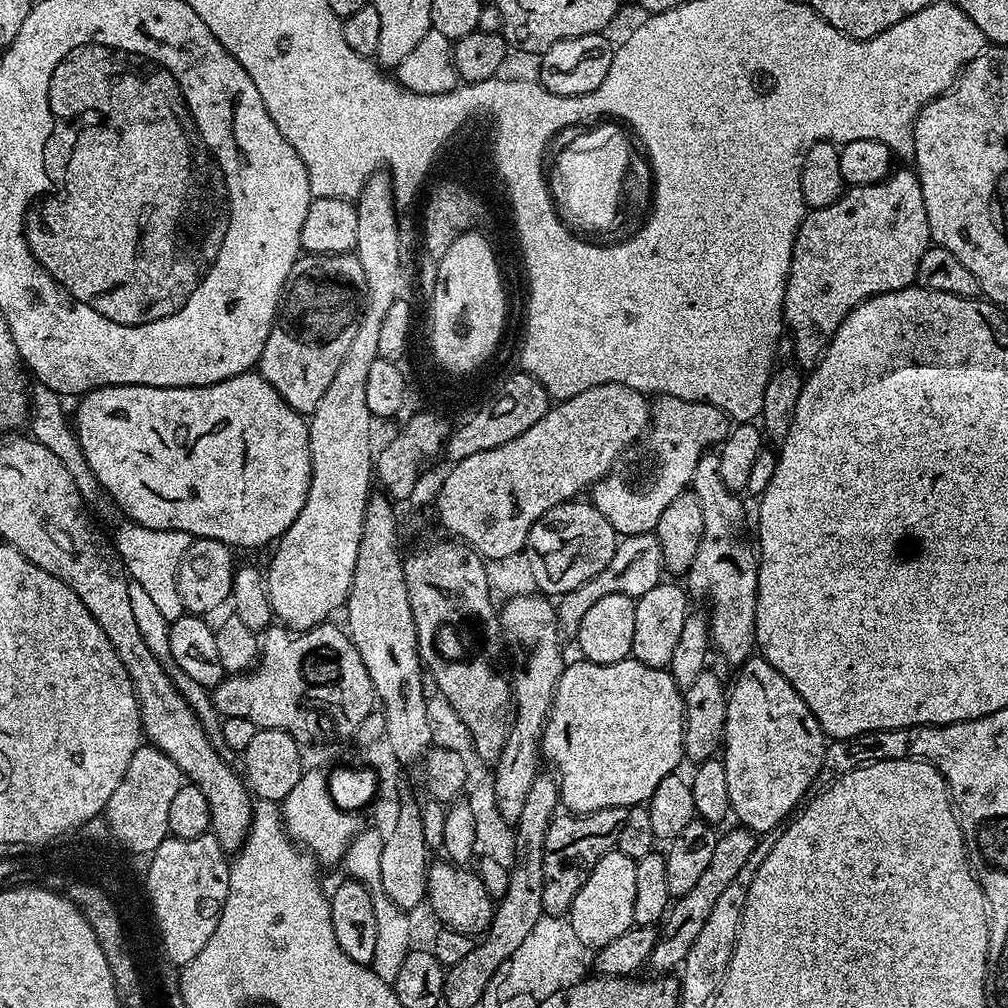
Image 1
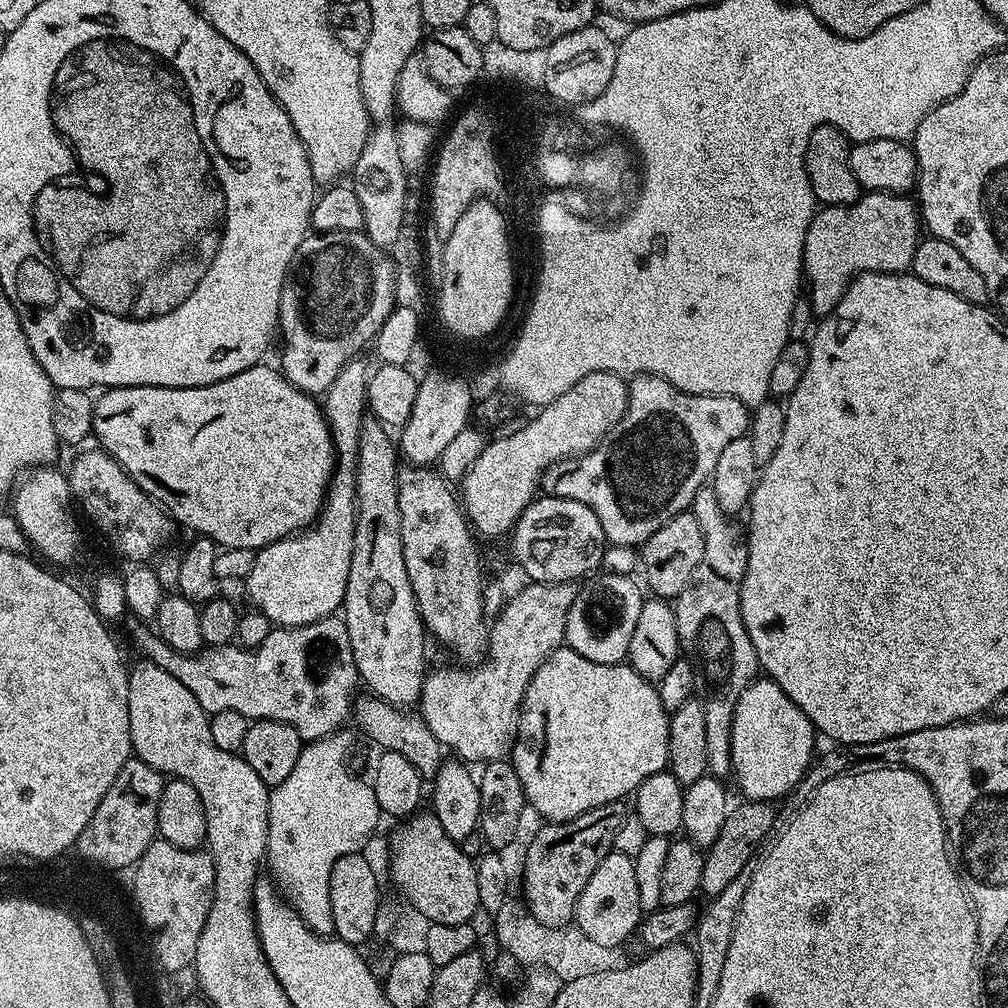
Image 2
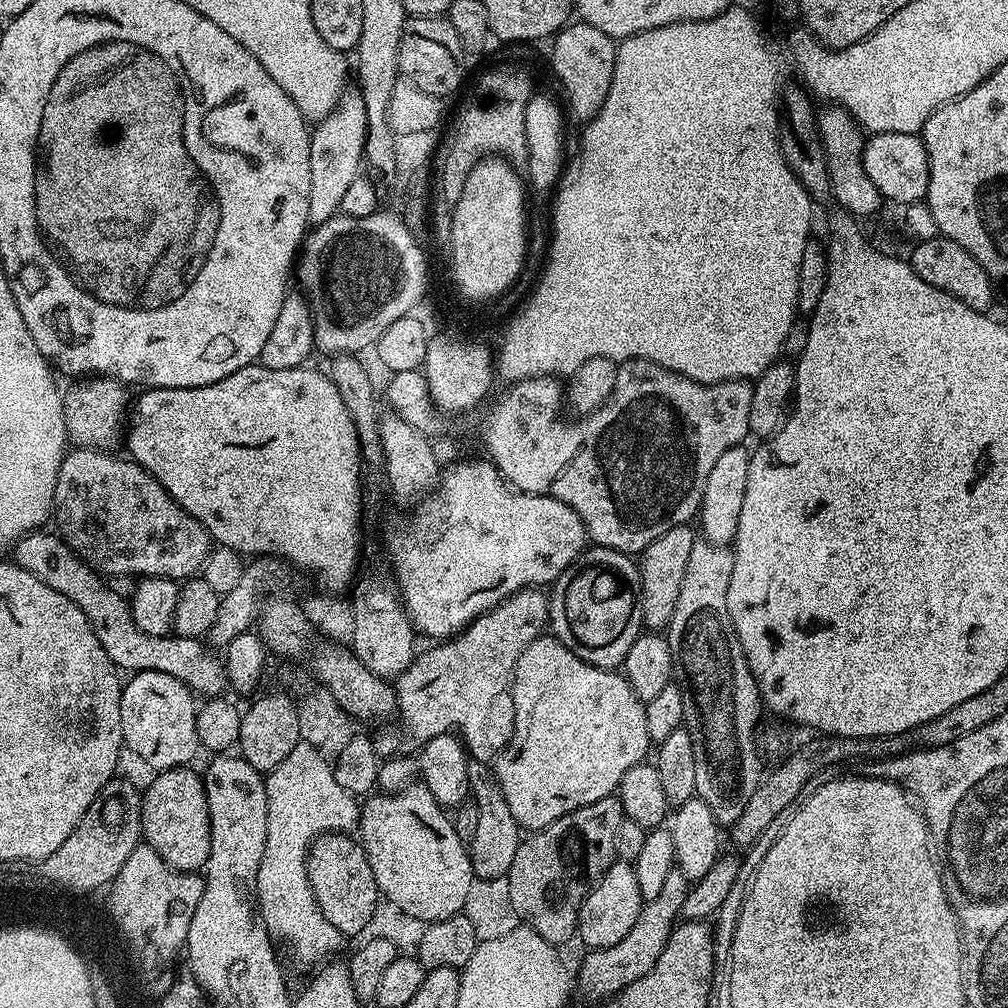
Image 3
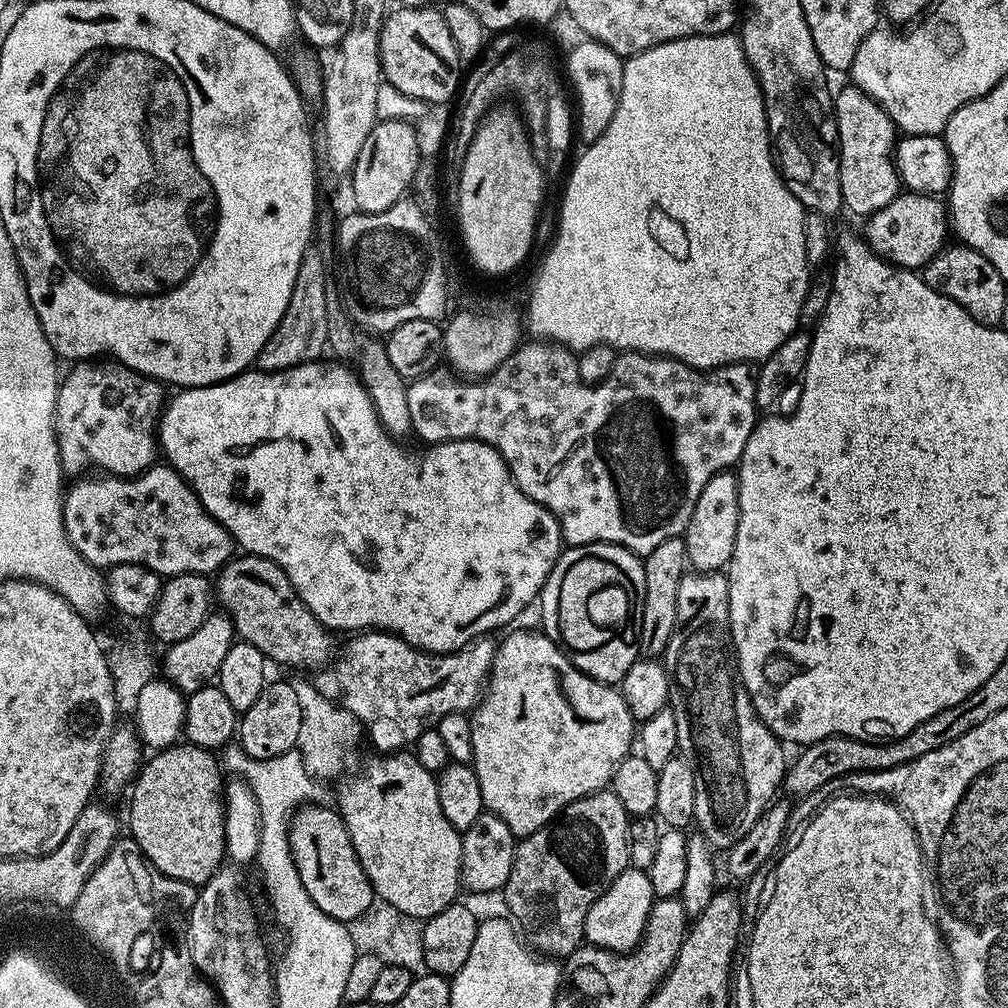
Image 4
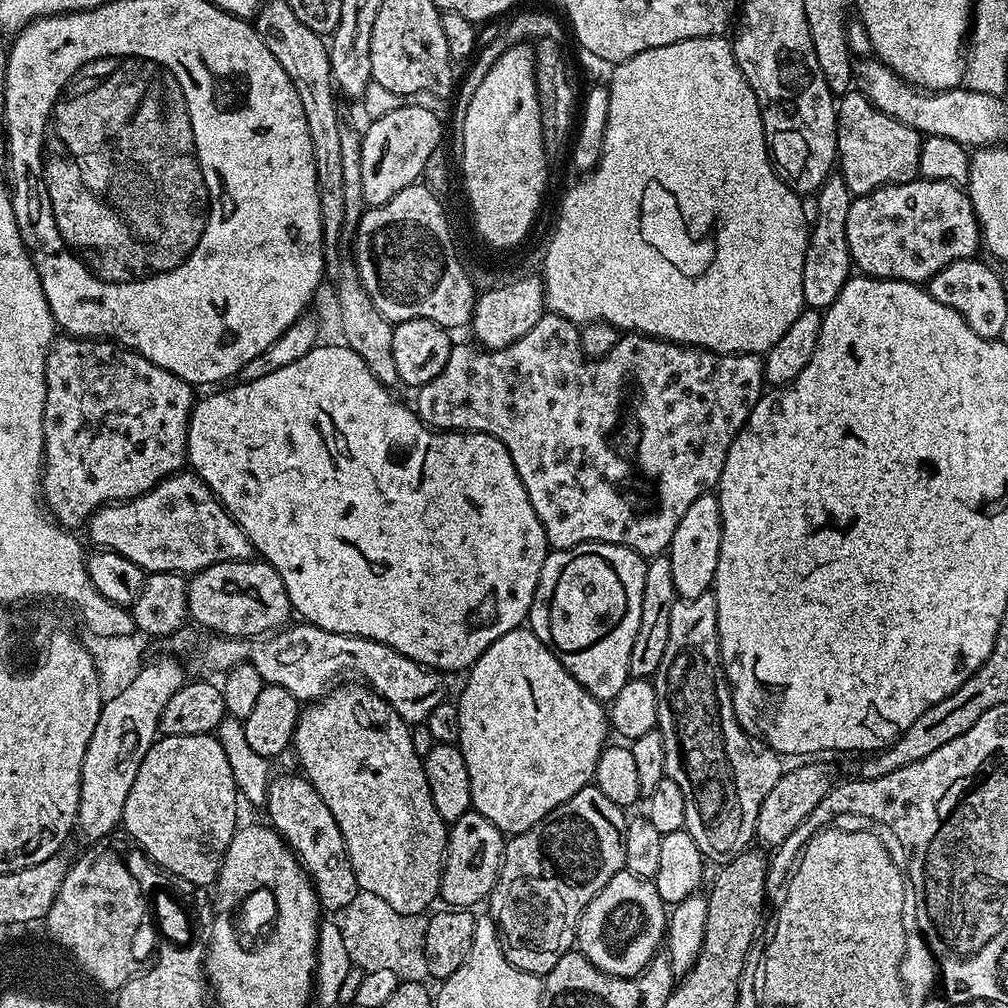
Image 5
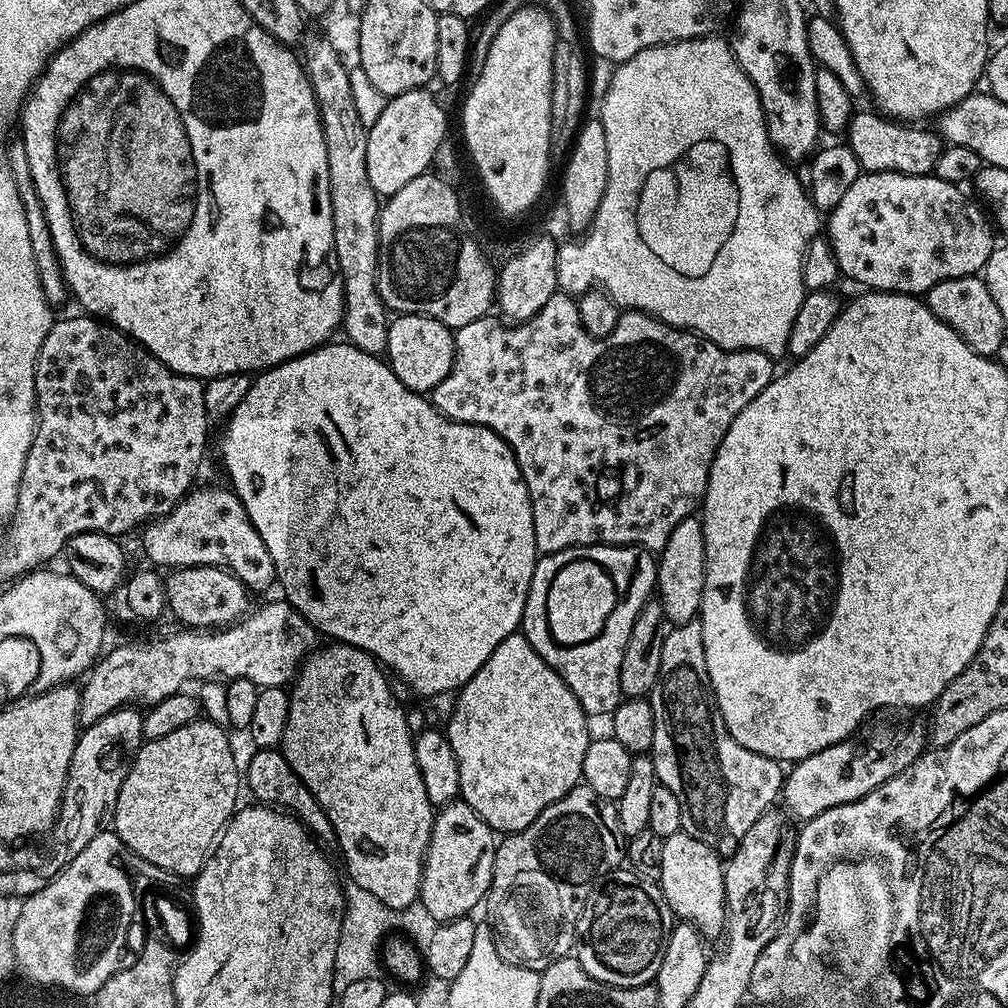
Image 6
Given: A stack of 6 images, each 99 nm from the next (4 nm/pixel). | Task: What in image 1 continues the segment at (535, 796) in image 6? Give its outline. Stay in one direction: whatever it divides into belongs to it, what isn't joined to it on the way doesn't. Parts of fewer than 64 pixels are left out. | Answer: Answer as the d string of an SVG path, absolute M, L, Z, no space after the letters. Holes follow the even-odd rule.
M583 658L577 659L577 664L569 663L564 673L558 678L556 693L552 699L552 709L540 739L540 754L545 761L553 764L555 775L560 785L560 802L569 813L587 814L603 808L635 808L651 800L654 790L658 790L658 782L662 778L673 775L685 759L684 755L684 692L674 682L667 668L646 666L634 659L619 660L613 664L595 664Z

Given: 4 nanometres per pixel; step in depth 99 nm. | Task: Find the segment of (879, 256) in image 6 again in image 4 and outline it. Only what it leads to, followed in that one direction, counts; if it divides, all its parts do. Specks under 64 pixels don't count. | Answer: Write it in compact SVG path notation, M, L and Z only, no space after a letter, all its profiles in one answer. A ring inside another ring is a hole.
M901 191L892 202L867 217L868 224L862 235L869 248L877 256L897 264L899 268L923 269L930 258L934 258L946 246L944 240L950 236L948 210L943 199L923 196L920 192Z

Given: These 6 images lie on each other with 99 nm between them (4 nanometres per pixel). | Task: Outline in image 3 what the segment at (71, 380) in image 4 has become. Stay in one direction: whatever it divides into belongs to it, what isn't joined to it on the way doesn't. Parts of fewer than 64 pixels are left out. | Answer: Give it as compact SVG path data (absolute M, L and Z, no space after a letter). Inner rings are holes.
M89 375L87 378L80 378L75 381L72 389L63 393L64 398L64 421L66 430L73 445L82 448L98 448L101 450L115 449L115 444L121 443L122 437L126 432L126 417L130 412L129 389L124 381L115 380L112 376Z

